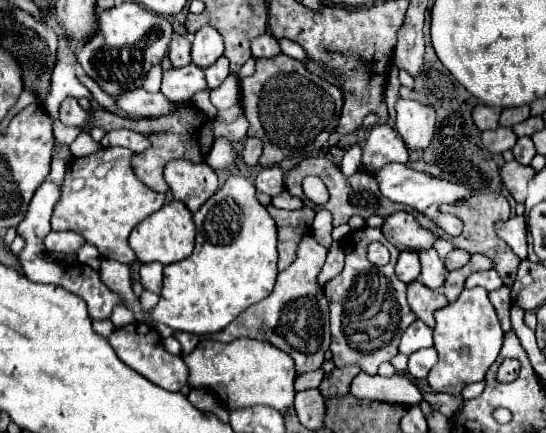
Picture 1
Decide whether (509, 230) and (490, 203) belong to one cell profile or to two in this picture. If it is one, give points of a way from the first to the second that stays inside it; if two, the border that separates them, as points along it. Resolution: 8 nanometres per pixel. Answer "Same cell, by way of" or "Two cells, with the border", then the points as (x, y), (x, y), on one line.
Two cells, with the border (511, 217), (511, 219), (508, 219), (507, 221), (497, 222), (495, 230), (498, 234), (498, 237), (501, 237), (512, 248), (512, 251), (518, 257)

